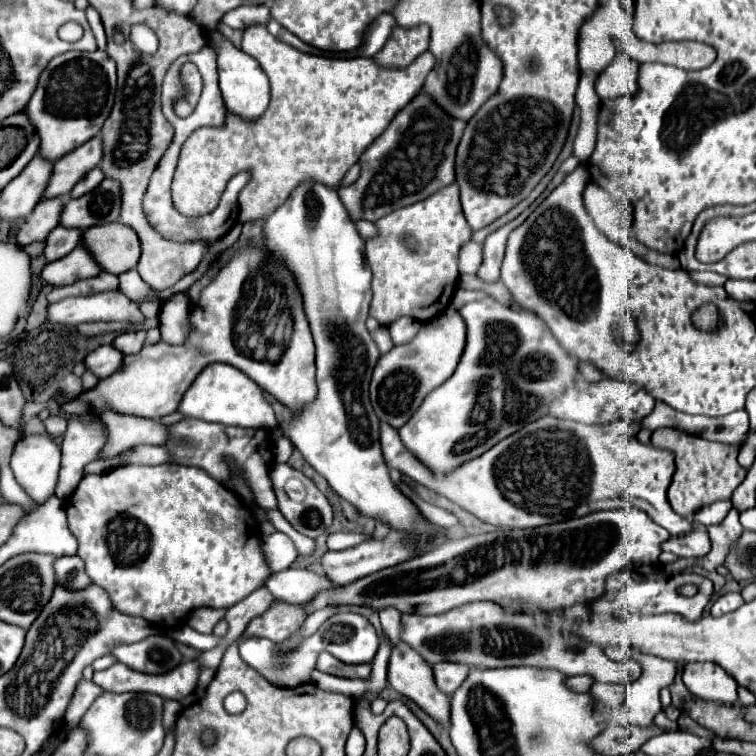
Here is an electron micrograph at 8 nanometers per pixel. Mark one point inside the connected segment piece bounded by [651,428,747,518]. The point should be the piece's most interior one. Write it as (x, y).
(698, 481)

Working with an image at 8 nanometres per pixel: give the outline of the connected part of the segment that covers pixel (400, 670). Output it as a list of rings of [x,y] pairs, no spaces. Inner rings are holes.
[[[401,642],[395,644],[389,656],[389,666],[387,666],[387,682],[403,696],[411,698],[413,702],[417,702],[429,716],[433,716],[437,722],[441,724],[449,724],[449,696],[445,696],[433,680],[433,668],[429,664],[425,664],[425,660],[421,660],[421,656],[417,656],[417,652],[413,652],[413,648],[409,648],[409,644]]]

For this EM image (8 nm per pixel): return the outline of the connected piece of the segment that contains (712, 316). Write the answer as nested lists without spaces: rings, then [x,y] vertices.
[[[703,304],[701,308],[697,308],[693,312],[693,316],[691,316],[691,322],[693,322],[697,330],[703,328],[701,332],[716,330],[721,325],[721,319],[715,304]]]

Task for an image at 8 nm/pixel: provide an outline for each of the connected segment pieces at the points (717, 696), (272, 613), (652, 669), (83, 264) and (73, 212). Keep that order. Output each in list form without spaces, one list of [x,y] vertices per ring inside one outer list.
[[[687,664],[683,670],[683,682],[687,690],[701,700],[713,700],[723,704],[737,702],[737,682],[719,664]]]
[[[273,600],[269,610],[249,622],[245,632],[241,634],[241,640],[247,638],[269,638],[277,644],[289,640],[289,636],[295,636],[299,632],[299,624],[307,618],[305,606],[311,600],[303,604],[289,604],[283,600]]]
[[[633,652],[633,658],[641,664],[643,674],[637,682],[629,684],[625,702],[615,710],[617,722],[629,722],[637,726],[651,726],[653,716],[661,710],[659,692],[671,686],[677,674],[677,662],[661,660],[657,656]]]
[[[81,244],[73,252],[69,252],[69,256],[49,262],[45,266],[41,278],[43,278],[43,282],[53,284],[53,286],[65,286],[65,284],[73,284],[81,278],[93,278],[99,272],[103,272],[103,270],[95,262],[93,254],[85,250],[85,244]]]
[[[105,178],[101,186],[81,198],[69,198],[61,214],[61,226],[87,230],[91,226],[117,222],[121,214],[121,184]]]

